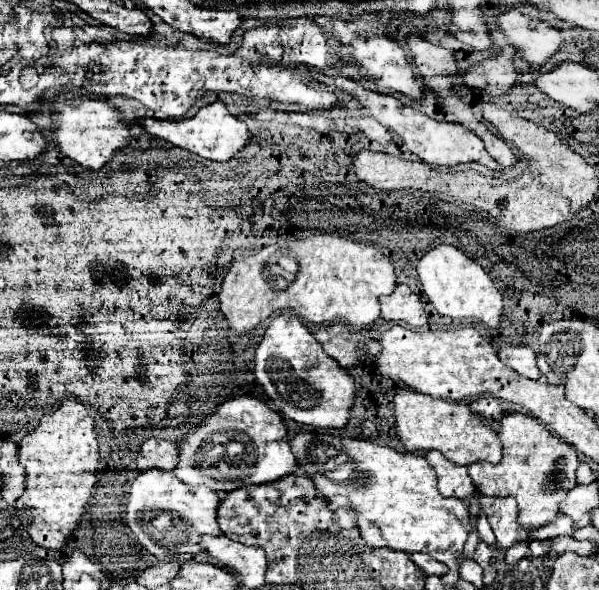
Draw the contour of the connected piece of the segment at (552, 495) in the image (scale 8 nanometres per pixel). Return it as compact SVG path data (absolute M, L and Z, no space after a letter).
M511 413L501 419L501 429L497 437L503 447L503 459L499 465L473 463L469 465L469 475L477 485L481 495L487 497L515 497L517 499L517 523L525 529L537 529L551 523L557 517L559 503L567 489L575 487L575 469L579 465L577 451L549 433L533 417L525 413Z

